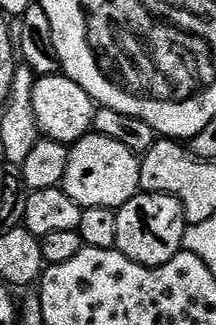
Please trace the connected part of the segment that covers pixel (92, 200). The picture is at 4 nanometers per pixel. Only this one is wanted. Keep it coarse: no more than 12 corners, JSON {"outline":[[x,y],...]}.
{"outline":[[103,135],[69,148],[60,184],[79,207],[139,194],[140,159]]}

